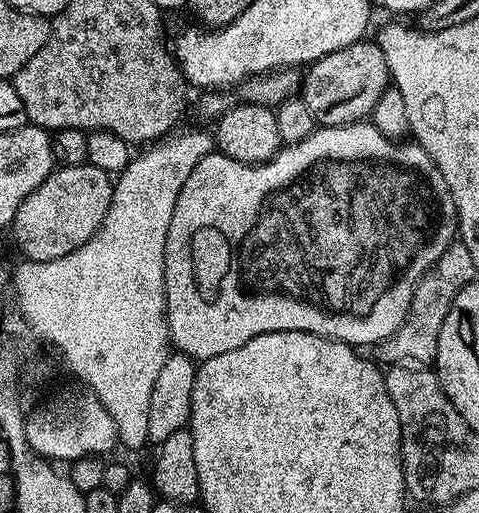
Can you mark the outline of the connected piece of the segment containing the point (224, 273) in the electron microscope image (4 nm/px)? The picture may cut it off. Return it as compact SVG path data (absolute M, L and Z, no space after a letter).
M360 121L358 123L346 123L343 127L319 127L301 140L288 142L286 146L276 151L275 156L268 159L266 163L242 163L222 153L212 153L206 155L201 161L197 161L193 173L189 173L185 185L181 185L181 193L177 193L177 205L173 205L173 221L169 221L169 233L165 237L165 277L163 278L163 288L167 290L167 326L174 350L189 355L196 361L202 361L217 357L221 353L229 353L229 349L237 349L241 345L245 345L245 341L249 341L258 335L277 333L278 331L304 331L305 333L323 335L327 339L337 339L340 343L350 343L352 345L360 345L359 343L378 345L383 340L388 339L389 336L394 335L399 326L405 321L413 301L413 290L411 288L413 279L410 279L407 275L413 274L414 271L417 273L416 276L422 277L426 275L431 270L431 266L441 257L441 253L445 253L445 249L449 249L449 245L456 242L459 214L455 208L453 193L449 189L449 185L445 185L445 177L441 173L441 169L437 169L435 163L428 162L426 164L427 171L422 171L419 167L406 167L403 163L394 163L395 151L391 147L394 147L392 140L386 139L382 132L375 127L374 123Z

